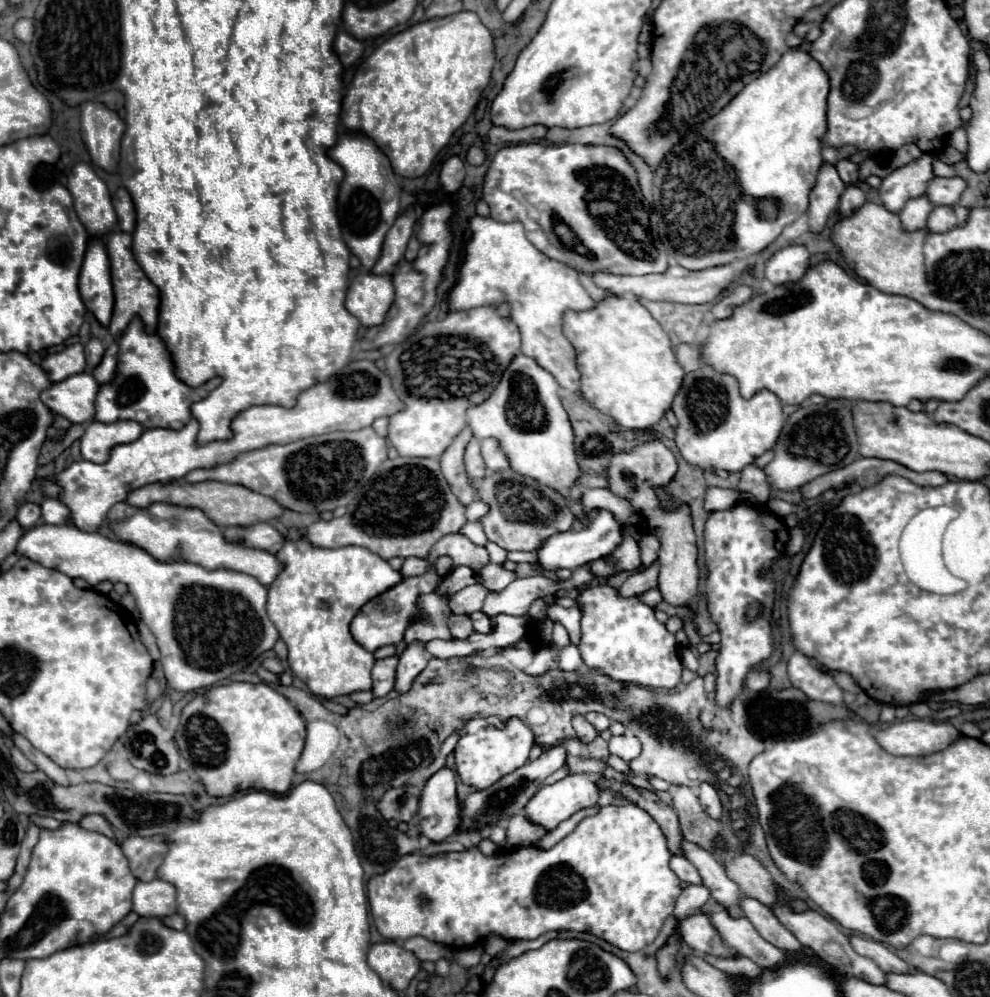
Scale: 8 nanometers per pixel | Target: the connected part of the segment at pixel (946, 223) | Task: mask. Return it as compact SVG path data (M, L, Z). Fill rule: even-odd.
M960 204L938 206L928 218L928 228L932 232L948 232L954 230L954 226L962 226L966 218L970 218L970 208L964 208Z

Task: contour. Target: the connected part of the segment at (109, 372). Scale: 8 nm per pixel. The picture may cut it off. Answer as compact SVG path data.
M112 342L112 344L106 348L106 354L104 354L100 366L92 370L92 376L96 378L98 384L106 384L106 382L110 382L110 380L114 378L116 366L118 366L118 344Z

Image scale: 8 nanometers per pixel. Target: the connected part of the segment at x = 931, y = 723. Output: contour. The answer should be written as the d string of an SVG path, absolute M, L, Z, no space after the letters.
M914 719L882 726L874 738L894 756L926 756L948 748L960 732L948 721Z

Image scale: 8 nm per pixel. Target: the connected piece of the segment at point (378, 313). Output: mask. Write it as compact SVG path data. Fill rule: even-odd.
M362 272L358 274L346 294L346 310L360 320L362 326L378 326L384 322L394 302L394 286L390 276Z

